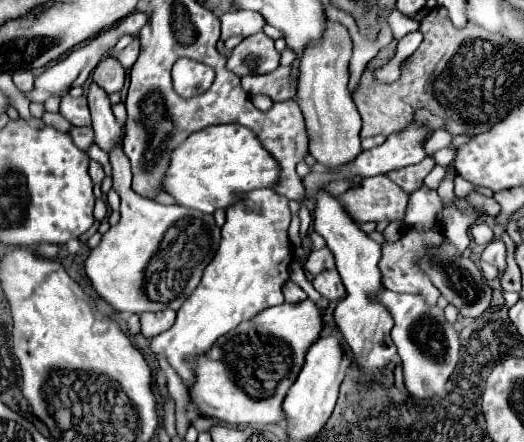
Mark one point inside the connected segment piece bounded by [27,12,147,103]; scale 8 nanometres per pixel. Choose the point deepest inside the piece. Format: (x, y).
(73, 70)

